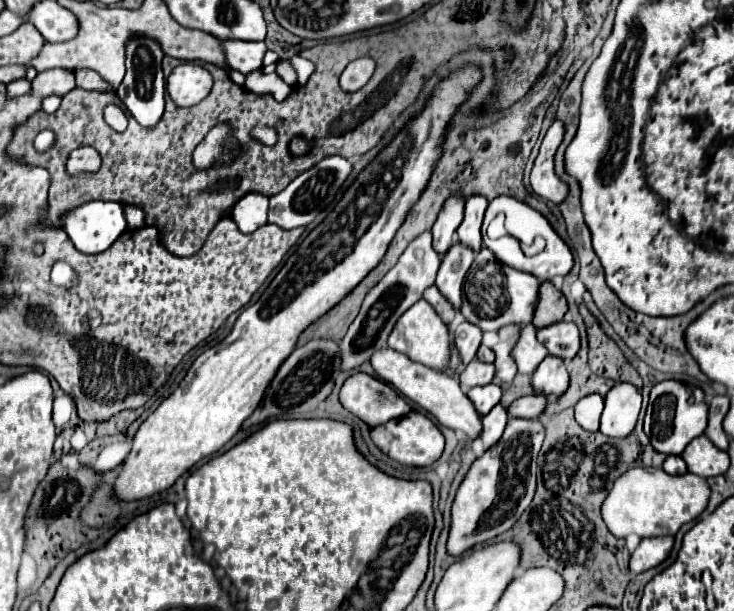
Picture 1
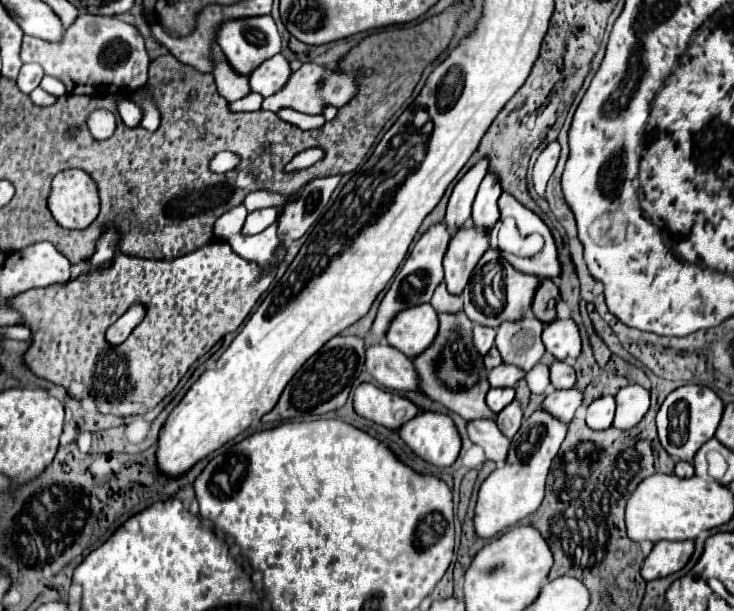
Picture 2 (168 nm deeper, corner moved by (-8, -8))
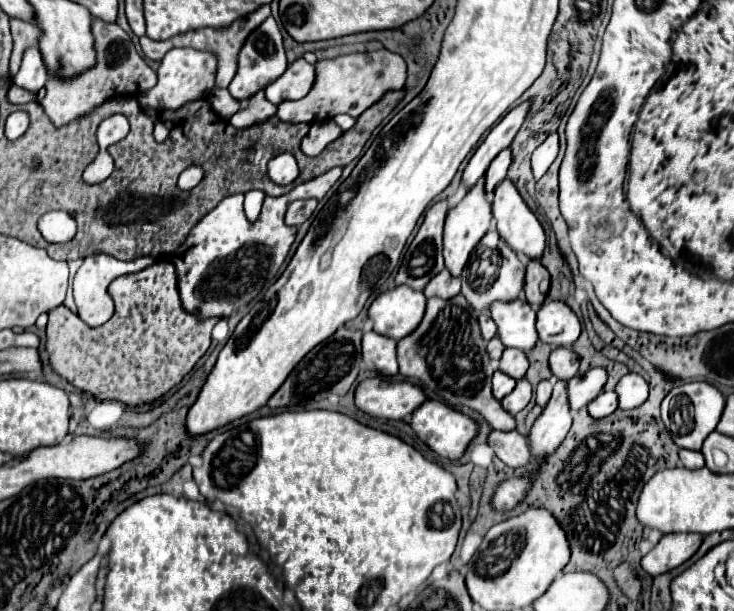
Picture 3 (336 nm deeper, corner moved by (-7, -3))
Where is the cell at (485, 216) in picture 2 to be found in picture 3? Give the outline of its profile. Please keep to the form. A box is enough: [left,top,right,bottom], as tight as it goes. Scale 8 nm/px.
[485,148,511,194]

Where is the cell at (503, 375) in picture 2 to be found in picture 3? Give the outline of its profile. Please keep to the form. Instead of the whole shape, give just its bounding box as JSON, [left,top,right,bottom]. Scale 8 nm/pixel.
[499,348,529,380]

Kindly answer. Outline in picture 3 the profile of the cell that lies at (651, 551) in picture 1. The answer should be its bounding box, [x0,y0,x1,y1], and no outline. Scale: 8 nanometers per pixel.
[641,534,701,576]

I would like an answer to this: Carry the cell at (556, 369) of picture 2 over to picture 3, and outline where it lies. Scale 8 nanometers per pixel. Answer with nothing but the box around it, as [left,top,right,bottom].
[549,348,579,380]

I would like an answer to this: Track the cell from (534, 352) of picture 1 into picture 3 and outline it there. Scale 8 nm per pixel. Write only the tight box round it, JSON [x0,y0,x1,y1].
[535,380,553,408]

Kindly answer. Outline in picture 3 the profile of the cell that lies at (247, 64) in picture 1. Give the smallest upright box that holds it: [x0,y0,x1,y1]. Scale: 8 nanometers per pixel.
[265,58,315,104]

